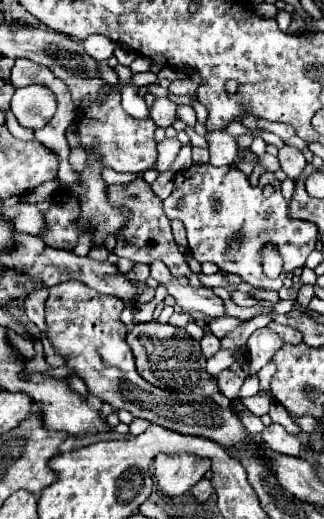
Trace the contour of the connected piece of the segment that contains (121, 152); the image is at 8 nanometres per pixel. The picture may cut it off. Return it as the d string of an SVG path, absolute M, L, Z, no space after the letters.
M110 94L98 106L90 106L90 110L82 110L76 118L78 132L82 134L82 142L98 142L98 150L102 150L102 162L104 166L116 170L116 172L144 172L148 168L154 168L156 164L156 140L154 130L156 124L146 118L138 120L126 114L120 106L120 94Z

